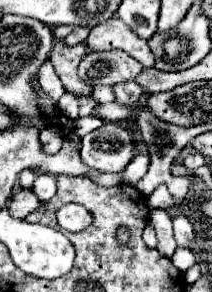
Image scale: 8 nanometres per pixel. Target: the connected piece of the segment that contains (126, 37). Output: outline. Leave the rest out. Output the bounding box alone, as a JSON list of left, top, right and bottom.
[86,17,154,67]

